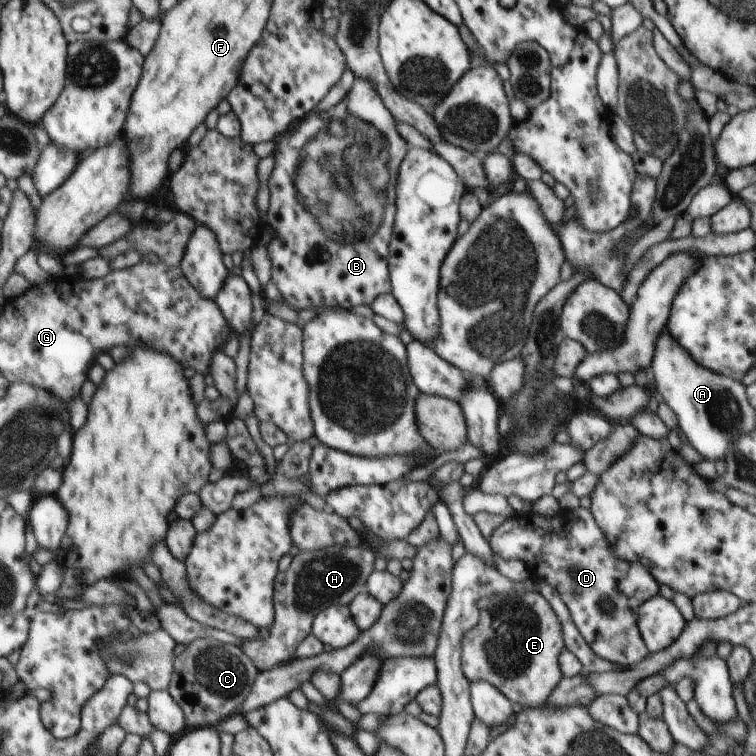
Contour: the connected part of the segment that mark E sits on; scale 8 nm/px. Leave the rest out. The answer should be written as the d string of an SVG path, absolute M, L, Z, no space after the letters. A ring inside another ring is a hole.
M534 590L521 597L496 595L490 604L494 606L492 616L479 618L478 626L464 635L463 673L471 683L489 682L511 703L521 704L523 708L544 707L564 677L558 662L559 654L565 649L558 616L550 603Z

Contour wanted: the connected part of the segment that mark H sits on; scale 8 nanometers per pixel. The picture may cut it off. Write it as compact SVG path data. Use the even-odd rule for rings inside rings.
M367 546L360 547L326 547L322 551L302 552L293 556L289 569L279 572L276 576L273 599L275 608L275 621L271 626L268 638L245 639L241 649L250 657L259 671L274 668L279 664L290 662L295 658L296 647L306 638L312 630L316 615L329 602L332 604L349 605L351 600L366 590L367 578L374 570L375 554Z

